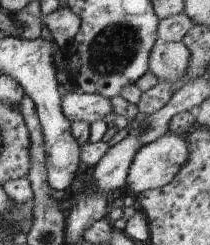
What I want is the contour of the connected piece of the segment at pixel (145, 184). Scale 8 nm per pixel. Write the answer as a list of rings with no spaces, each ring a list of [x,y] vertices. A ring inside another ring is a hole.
[[[171,132],[141,147],[127,174],[127,191],[138,196],[169,184],[189,160],[187,140]]]

